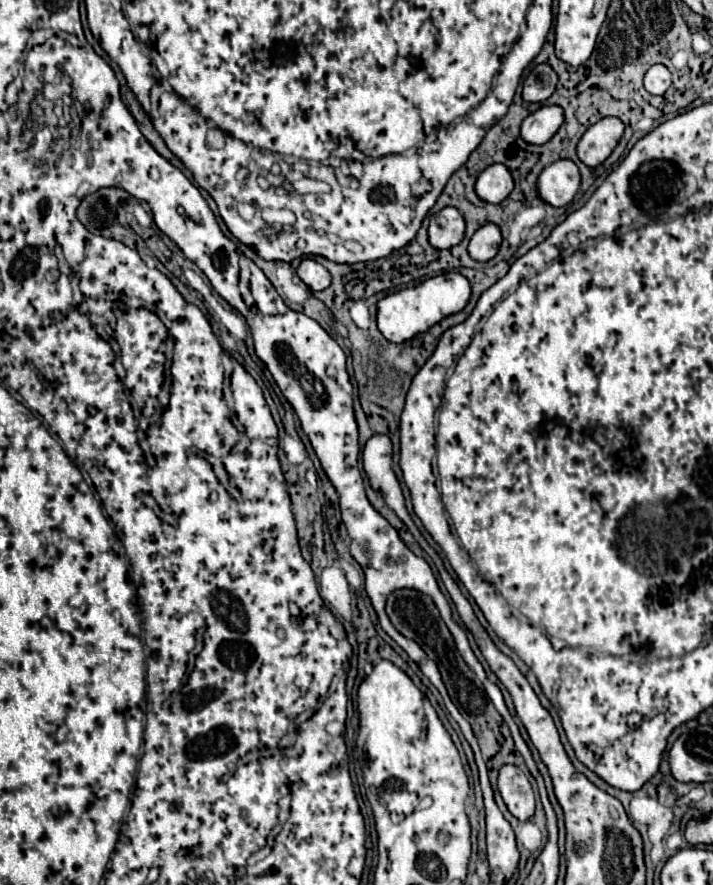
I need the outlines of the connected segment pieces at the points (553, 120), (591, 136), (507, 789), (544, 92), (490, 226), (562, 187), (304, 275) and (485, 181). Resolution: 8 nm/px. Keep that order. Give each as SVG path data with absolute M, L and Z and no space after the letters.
M544 105L522 123L522 139L526 143L542 145L554 137L558 127L564 123L564 111L558 105Z
M604 117L594 123L578 143L578 157L588 167L598 167L616 149L624 135L624 123L618 117Z
M504 765L498 775L498 789L508 807L508 811L520 819L528 821L534 815L534 791L528 777L516 765Z
M548 63L536 65L524 81L524 89L522 89L524 101L530 101L530 103L546 101L554 93L556 81L558 81L556 71Z
M486 223L482 225L474 237L470 239L470 245L468 245L468 253L472 259L476 261L490 261L496 253L498 253L498 247L502 243L502 233L500 233L500 227L494 225L494 223Z
M558 159L556 163L548 165L538 179L540 197L554 207L568 205L574 199L578 187L580 187L580 171L576 163L570 159Z
M302 259L296 273L312 291L326 289L330 285L330 279L332 279L330 273L320 263L316 263L314 259Z
M494 163L486 167L476 181L476 193L486 203L504 201L512 189L514 189L514 177L510 169L502 163Z

